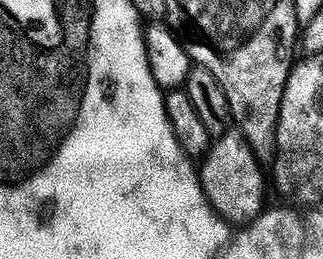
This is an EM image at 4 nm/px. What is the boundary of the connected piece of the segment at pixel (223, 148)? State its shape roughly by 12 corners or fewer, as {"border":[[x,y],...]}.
{"border":[[239,130],[216,139],[200,171],[231,224],[261,214],[266,179]]}

